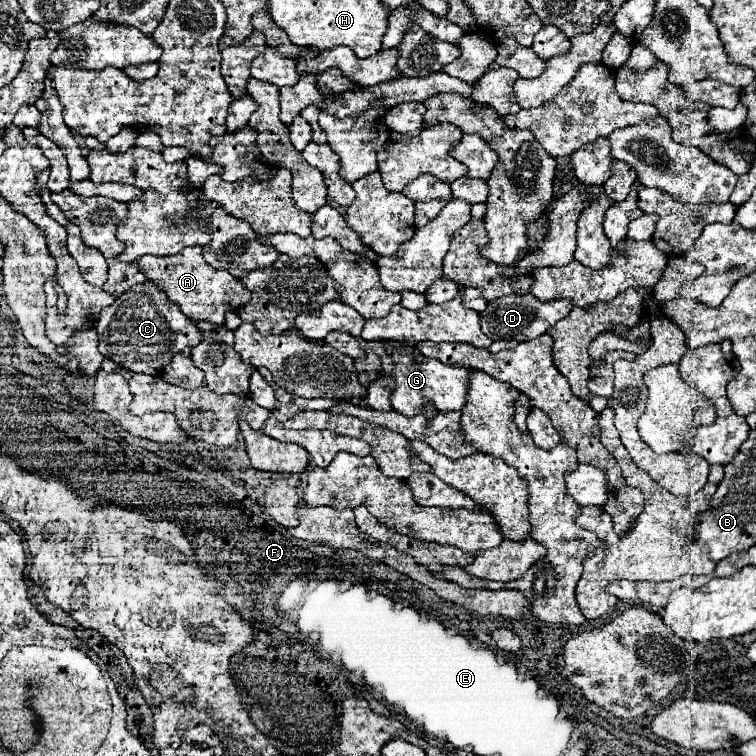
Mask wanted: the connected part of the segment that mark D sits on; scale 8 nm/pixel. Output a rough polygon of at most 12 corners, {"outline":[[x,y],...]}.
{"outline":[[532,294],[488,302],[480,314],[492,340],[546,334],[572,310],[570,300]]}

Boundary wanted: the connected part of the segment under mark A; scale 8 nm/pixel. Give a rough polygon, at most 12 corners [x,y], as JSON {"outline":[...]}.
{"outline":[[200,246],[138,258],[148,280],[192,322],[220,326],[250,300]]}

